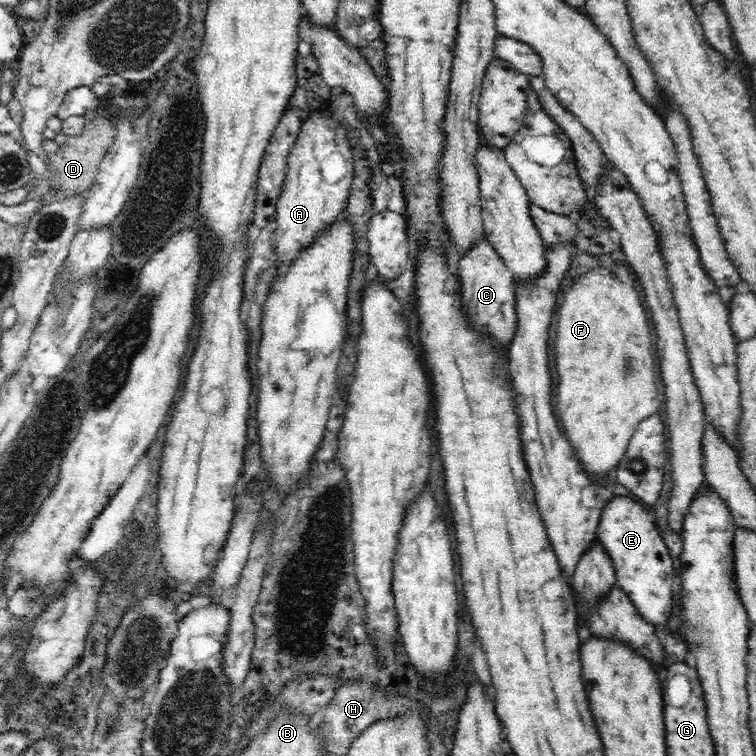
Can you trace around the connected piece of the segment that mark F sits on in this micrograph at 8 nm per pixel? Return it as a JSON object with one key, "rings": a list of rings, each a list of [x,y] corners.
{"rings":[[[627,263],[599,264],[577,278],[559,310],[555,348],[560,382],[555,414],[584,470],[594,480],[608,478],[608,472],[624,456],[638,423],[662,408],[654,378],[650,324],[638,290]]]}

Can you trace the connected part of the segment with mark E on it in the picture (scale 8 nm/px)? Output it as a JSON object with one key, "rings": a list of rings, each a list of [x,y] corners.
{"rings":[[[616,496],[610,500],[602,512],[602,520],[598,526],[598,540],[606,548],[606,552],[614,560],[616,568],[616,584],[634,603],[638,614],[648,623],[658,628],[668,624],[668,618],[674,608],[672,594],[672,575],[676,570],[672,567],[672,558],[668,547],[662,542],[662,536],[654,522],[648,518],[646,510],[628,496]]]}

